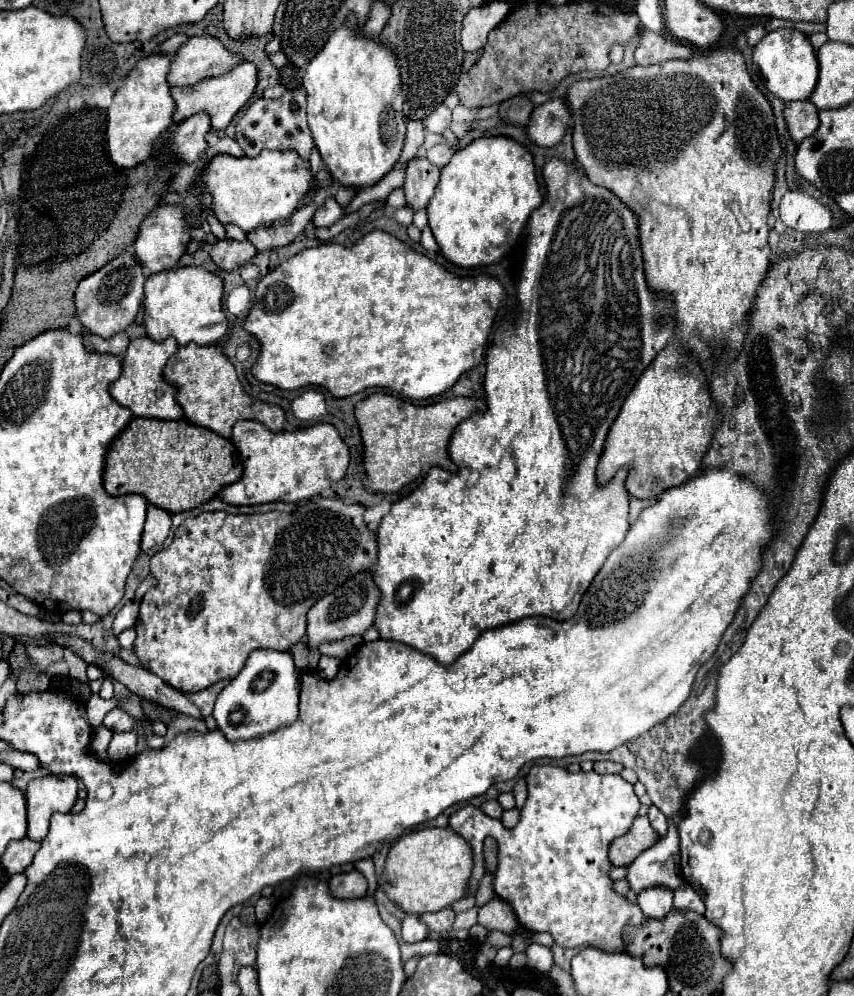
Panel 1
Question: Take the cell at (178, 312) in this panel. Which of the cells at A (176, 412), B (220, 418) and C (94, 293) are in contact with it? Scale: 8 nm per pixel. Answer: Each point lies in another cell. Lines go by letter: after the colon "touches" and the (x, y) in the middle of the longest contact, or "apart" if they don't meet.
A: touches (164, 339)
B: touches (197, 344)
C: touches (144, 290)

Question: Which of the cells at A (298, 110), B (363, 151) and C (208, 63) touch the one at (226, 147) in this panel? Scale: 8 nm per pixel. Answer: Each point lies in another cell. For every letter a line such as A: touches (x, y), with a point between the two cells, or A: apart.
A: touches (240, 146)
B: apart
C: apart

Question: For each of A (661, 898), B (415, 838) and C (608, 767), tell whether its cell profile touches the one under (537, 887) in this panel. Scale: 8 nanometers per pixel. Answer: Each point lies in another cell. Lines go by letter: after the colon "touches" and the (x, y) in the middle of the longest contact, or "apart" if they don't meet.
A: touches (641, 910)
B: touches (471, 854)
C: touches (606, 773)

